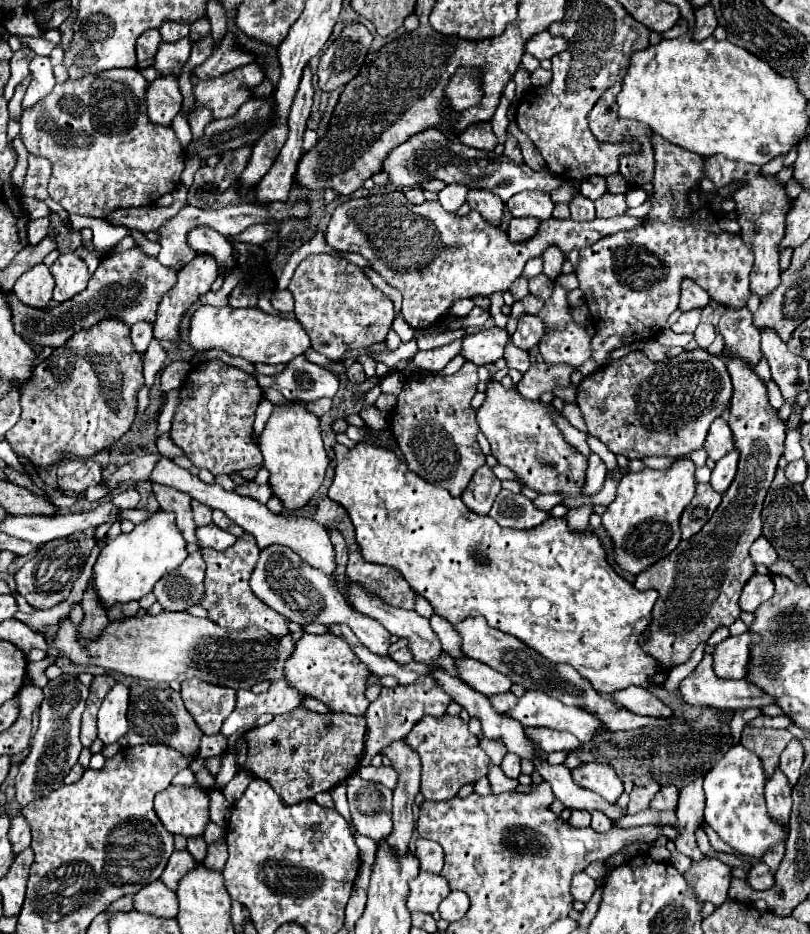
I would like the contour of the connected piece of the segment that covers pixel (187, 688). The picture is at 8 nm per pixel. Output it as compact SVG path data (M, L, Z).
M186 681L182 683L180 693L186 709L192 713L204 735L220 733L224 719L232 713L232 705L236 703L234 689L208 685L204 681Z

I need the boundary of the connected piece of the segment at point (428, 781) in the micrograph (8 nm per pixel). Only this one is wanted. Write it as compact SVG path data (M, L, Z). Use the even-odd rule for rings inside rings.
M426 715L412 727L404 739L422 759L420 793L428 801L452 799L460 791L460 787L488 775L490 757L480 749L478 739L468 733L468 725L460 717Z

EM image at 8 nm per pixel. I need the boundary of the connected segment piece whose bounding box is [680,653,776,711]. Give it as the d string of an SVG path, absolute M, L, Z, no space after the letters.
M704 653L704 659L698 663L698 667L694 669L692 675L688 675L682 683L680 683L680 693L684 697L684 701L688 701L690 705L702 705L702 707L716 707L716 709L748 709L748 707L766 707L766 705L774 705L776 697L768 697L768 693L764 693L758 685L746 681L746 679L722 679L716 677L714 669L712 669L712 655Z

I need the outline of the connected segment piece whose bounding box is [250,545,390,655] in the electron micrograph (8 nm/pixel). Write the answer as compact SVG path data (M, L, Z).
M270 545L260 551L258 565L250 577L250 587L268 607L276 609L286 619L308 625L308 623L322 623L322 625L342 625L346 623L356 637L378 655L388 655L390 647L390 633L372 617L366 617L364 613L356 611L348 601L342 597L342 593L336 589L336 581L330 577L324 577L318 569L312 569L308 563L300 559L292 549L286 549L284 545Z

